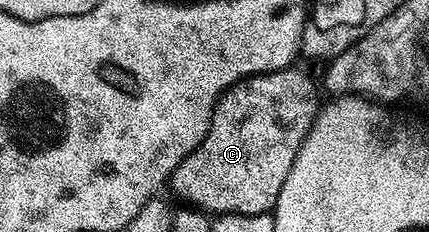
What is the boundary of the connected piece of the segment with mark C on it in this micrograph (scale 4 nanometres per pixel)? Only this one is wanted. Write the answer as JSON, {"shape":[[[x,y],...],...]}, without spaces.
{"shape":[[[297,67],[280,69],[277,73],[258,73],[255,77],[236,81],[218,97],[203,143],[175,167],[171,189],[173,185],[174,191],[189,204],[186,206],[209,215],[269,213],[277,203],[283,179],[287,179],[287,171],[291,171],[291,163],[295,163],[295,155],[318,112],[317,89]]]}

